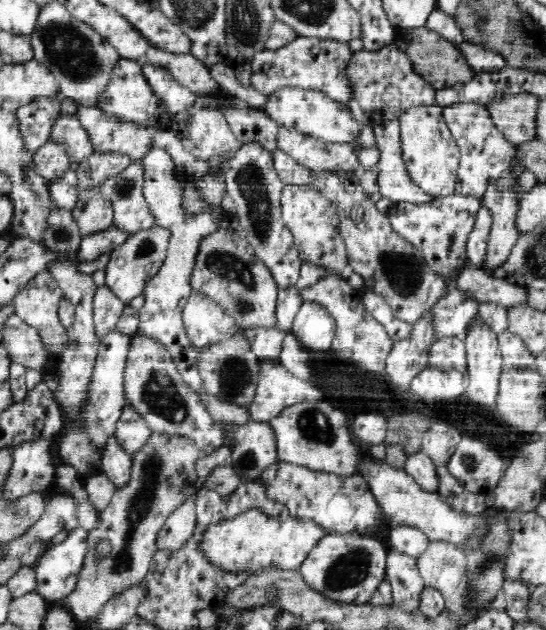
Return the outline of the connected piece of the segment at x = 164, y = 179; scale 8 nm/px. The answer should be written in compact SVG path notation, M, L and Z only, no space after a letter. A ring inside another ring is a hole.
M152 147L147 153L143 153L139 159L133 160L133 163L139 164L141 170L143 170L142 192L151 216L153 216L155 226L163 227L172 232L171 243L169 243L163 265L153 277L144 281L142 296L145 297L145 303L138 311L140 322L135 334L139 337L148 337L151 341L162 345L169 352L175 368L182 375L183 381L196 391L201 386L200 375L196 369L199 350L190 344L184 326L183 309L192 292L189 276L195 259L198 239L203 237L203 234L211 233L215 229L222 212L215 209L215 214L208 214L195 220L185 218L179 203L180 186L176 179L175 166L163 149Z

